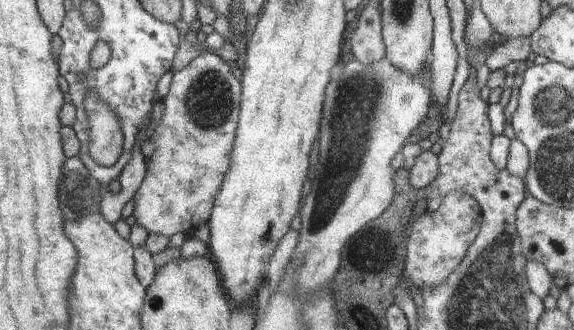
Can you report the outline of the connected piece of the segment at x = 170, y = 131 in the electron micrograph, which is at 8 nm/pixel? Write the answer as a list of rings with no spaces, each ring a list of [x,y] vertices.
[[[201,52],[197,55],[182,71],[172,74],[172,82],[169,92],[160,102],[160,112],[157,124],[154,124],[153,130],[149,133],[147,139],[155,143],[156,149],[152,156],[147,159],[147,170],[139,190],[135,194],[135,217],[136,224],[140,224],[148,233],[161,233],[162,235],[173,236],[178,232],[187,234],[189,238],[194,237],[194,232],[201,232],[205,224],[209,224],[209,218],[213,214],[213,205],[217,195],[220,194],[220,188],[227,174],[231,162],[231,153],[233,150],[234,140],[237,138],[237,128],[239,128],[239,110],[241,110],[241,99],[243,99],[243,85],[241,84],[241,73],[235,69],[235,63],[225,58],[219,57],[215,53]]]

